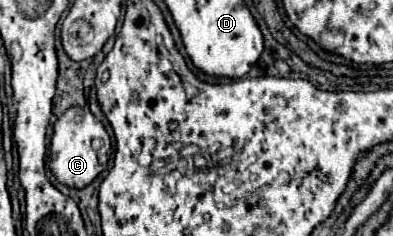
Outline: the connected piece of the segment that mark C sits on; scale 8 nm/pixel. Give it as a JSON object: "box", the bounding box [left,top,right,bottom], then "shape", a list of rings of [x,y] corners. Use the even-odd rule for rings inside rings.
{"box":[49,106,111,188],"shape":[[[73,106],[55,122],[49,150],[51,155],[49,168],[51,168],[53,176],[69,188],[85,188],[101,174],[103,168],[99,164],[99,158],[106,155],[106,152],[107,156],[108,152],[111,152],[111,139],[105,126],[91,114],[91,110],[87,106],[83,106],[83,108]],[[95,138],[103,140],[103,146],[99,150],[94,150],[91,146],[91,142]]]}

